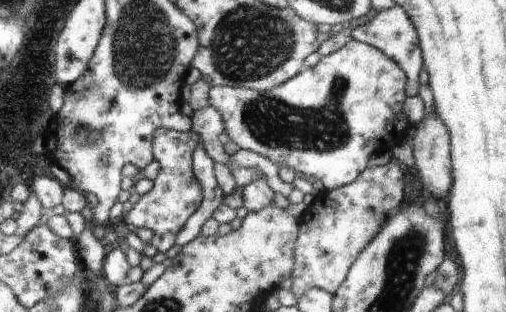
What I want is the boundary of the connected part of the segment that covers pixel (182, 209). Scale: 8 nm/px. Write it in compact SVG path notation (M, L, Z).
M158 128L154 132L153 160L160 164L160 172L154 180L152 190L141 196L138 203L134 204L134 208L126 214L124 220L125 224L133 226L136 230L139 228L152 230L153 236L150 244L158 252L166 253L174 246L176 234L182 230L186 220L201 206L203 192L192 169L192 156L199 144L199 136L192 130L178 132Z

